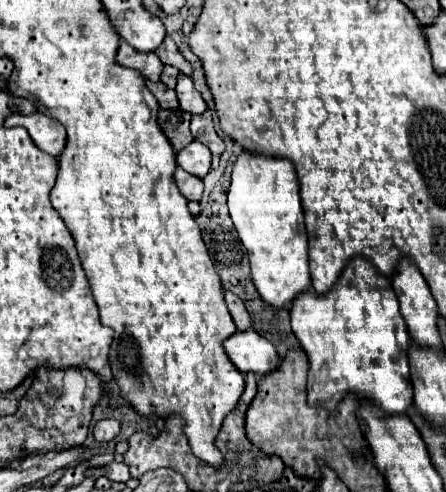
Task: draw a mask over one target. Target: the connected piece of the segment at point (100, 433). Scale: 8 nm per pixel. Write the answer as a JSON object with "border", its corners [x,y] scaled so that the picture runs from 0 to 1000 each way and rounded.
{"border":[[[233,850],[211,866],[206,878],[220,898],[247,898],[269,878],[269,858],[260,850]]]}

